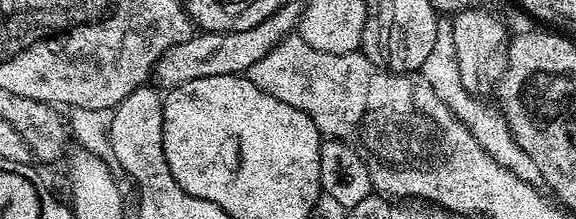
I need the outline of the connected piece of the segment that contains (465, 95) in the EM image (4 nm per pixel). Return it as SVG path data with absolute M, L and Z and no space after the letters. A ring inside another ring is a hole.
M438 18L435 46L432 47L431 54L427 56L427 61L423 61L419 75L427 81L427 85L431 85L431 89L435 89L439 101L443 101L443 105L447 105L451 113L455 113L459 122L472 133L477 144L492 159L499 161L499 165L503 165L511 173L515 173L515 177L519 177L533 187L538 188L544 184L539 165L535 165L535 161L531 161L531 157L527 157L527 153L519 149L519 145L513 139L513 134L509 131L504 115L496 110L491 111L487 104L481 103L485 101L473 95L466 85L463 85L459 75L459 61L456 60L452 25L448 18Z

